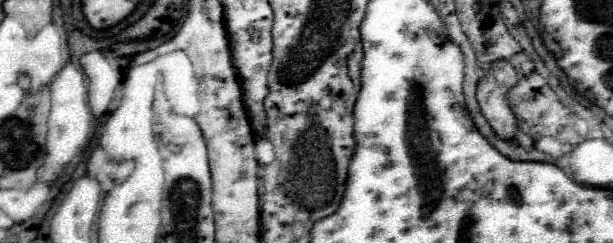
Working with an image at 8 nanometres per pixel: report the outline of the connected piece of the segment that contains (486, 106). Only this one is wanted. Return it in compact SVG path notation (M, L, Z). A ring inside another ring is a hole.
M505 59L493 61L491 69L487 69L487 73L477 83L477 103L481 113L489 121L495 135L505 141L517 139L519 133L517 117L507 101L507 93L515 83L517 73Z

